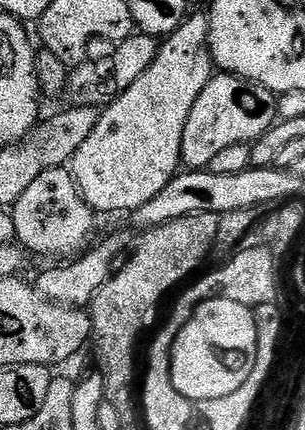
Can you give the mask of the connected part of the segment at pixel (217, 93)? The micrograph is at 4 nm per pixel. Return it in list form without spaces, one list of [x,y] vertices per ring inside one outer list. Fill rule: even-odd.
[[[216,74],[201,89],[201,97],[185,121],[185,133],[181,137],[181,163],[187,169],[210,168],[217,153],[238,143],[252,144],[262,137],[277,119],[277,96],[260,83],[239,79],[236,75]]]

